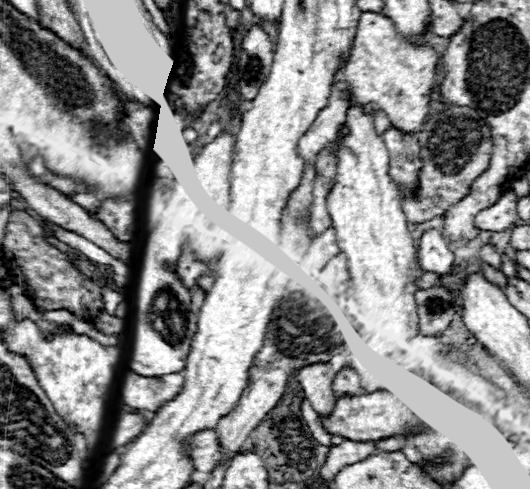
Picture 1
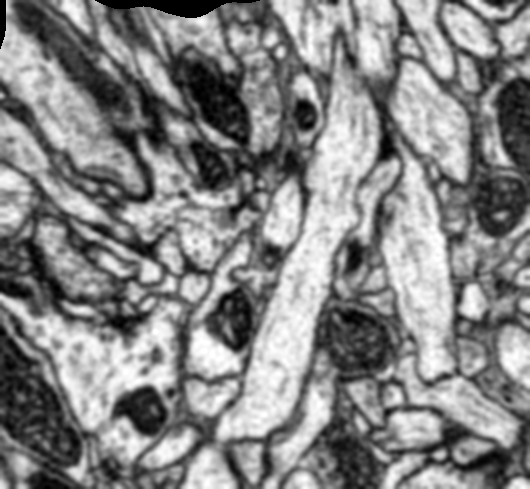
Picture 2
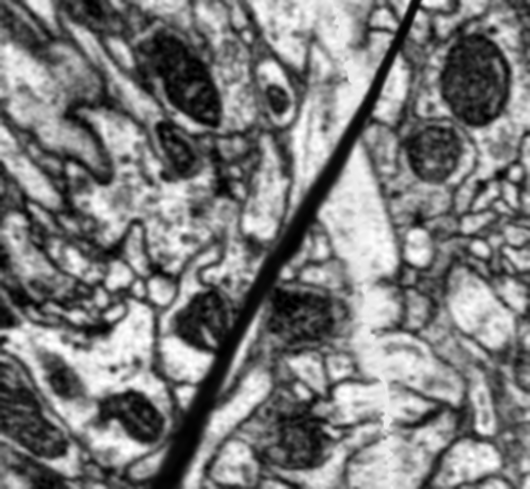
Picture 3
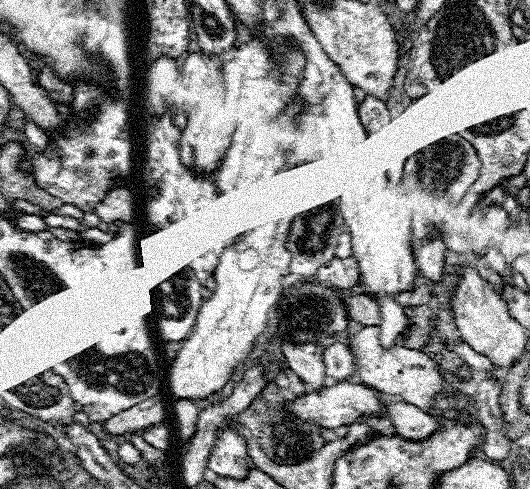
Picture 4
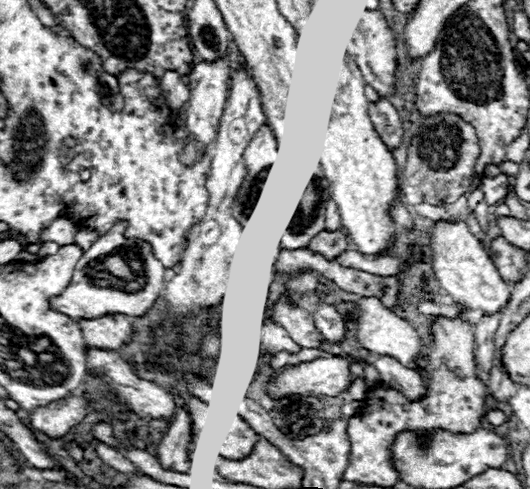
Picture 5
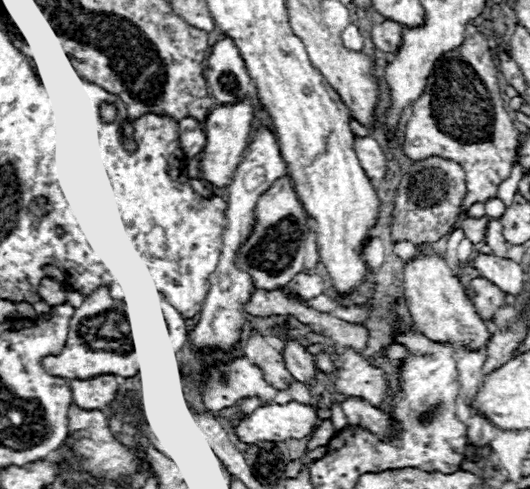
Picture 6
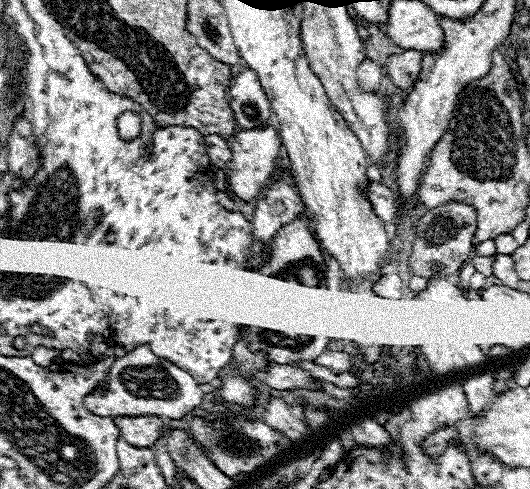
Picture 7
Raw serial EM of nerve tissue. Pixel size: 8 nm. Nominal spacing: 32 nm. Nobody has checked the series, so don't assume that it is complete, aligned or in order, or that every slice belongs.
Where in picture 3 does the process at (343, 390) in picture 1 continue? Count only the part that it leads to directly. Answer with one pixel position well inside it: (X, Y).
(339, 366)

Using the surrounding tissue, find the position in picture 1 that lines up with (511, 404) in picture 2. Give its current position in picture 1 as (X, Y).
(472, 362)

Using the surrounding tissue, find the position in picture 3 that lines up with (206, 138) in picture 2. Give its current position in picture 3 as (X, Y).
(174, 119)

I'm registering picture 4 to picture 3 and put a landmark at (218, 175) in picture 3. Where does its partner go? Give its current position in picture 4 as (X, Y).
(158, 101)

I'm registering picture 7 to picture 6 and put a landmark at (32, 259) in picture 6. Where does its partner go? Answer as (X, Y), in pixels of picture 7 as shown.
(80, 308)

